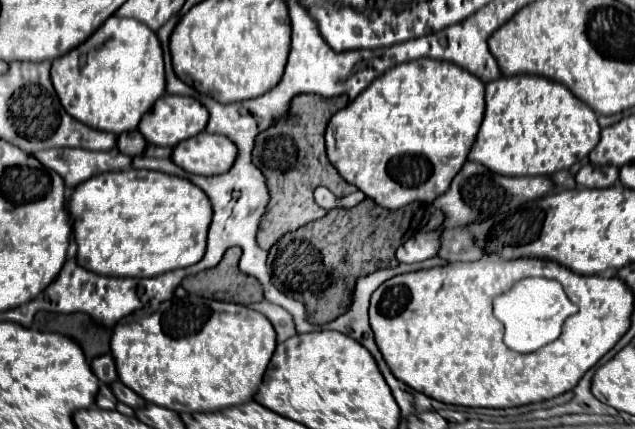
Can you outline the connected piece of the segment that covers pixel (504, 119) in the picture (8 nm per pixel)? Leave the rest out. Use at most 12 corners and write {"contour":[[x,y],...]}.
{"contour":[[543,76],[487,84],[469,152],[551,176],[599,142],[597,114]]}

